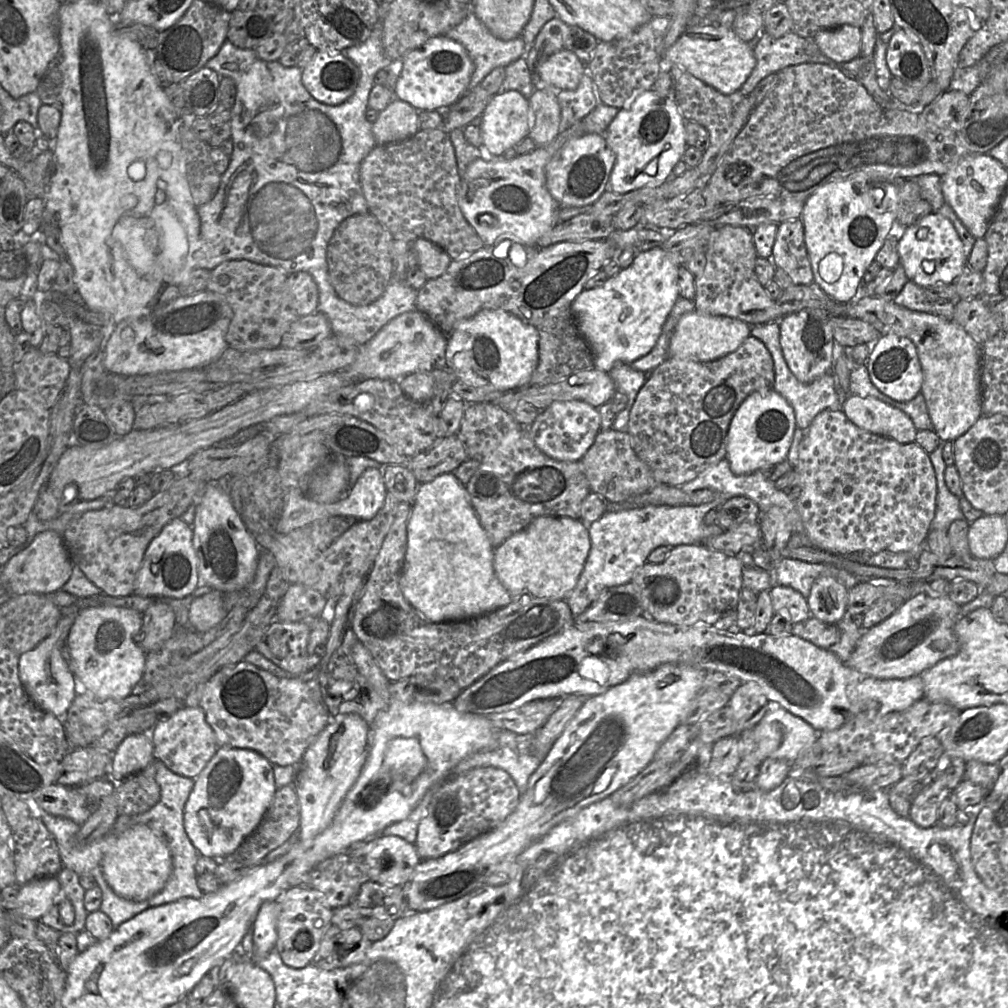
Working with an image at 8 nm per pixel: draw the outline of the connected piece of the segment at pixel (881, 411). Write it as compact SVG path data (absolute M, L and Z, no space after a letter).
M850 395L842 405L846 417L859 428L898 443L915 441L917 429L911 418L875 397Z

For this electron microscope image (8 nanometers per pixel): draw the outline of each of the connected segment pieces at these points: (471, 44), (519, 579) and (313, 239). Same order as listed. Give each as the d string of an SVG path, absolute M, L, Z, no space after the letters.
M473 11L444 36L461 44L473 63L467 91L479 85L493 69L507 67L526 55L526 45L521 37L509 41L496 38Z
M539 516L494 548L493 567L512 600L522 595L565 599L574 589L590 551L588 524L566 516Z
M384 19L377 20L371 35L361 44L344 49L341 54L351 60L359 69L360 77L354 93L343 103L338 105L328 105L314 99L306 90L302 83L302 69L297 66L284 67L278 61L266 62L261 60L254 49L241 49L236 47L230 41L226 40L221 46L218 53L209 59L205 67L216 71L220 77L226 76L234 80L237 87L236 99L231 109L231 139L233 141L233 152L230 156L229 166L221 175L220 186L214 197L207 203L197 205L195 202L183 204L183 209L173 209L174 214L184 227L188 239L188 253L185 265L189 265L194 269L204 268L212 270L219 264L229 260L249 260L251 262L273 266L281 269L285 274L291 274L297 271L308 272L315 280L319 301L317 311L323 313L329 320L333 333L351 338L357 345L362 346L371 340L389 321L398 315L416 309L417 290L412 288L406 281L391 279L383 294L374 302L367 305L354 305L346 302L336 293L330 282L327 263L327 248L329 241L338 227L338 225L346 218L362 213L369 213L369 207L364 197L360 182L359 168L362 160L377 145L372 132L372 123L366 118L368 109L368 97L371 88L374 85L374 77L380 69L384 69L392 62L383 51L381 35L383 30Z

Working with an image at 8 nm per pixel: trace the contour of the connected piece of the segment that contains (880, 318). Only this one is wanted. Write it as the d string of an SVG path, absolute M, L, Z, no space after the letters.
M856 296L846 303L846 316L857 318L872 325L880 335L897 334L909 338L916 346L923 371L921 393L925 398L934 431L941 441L955 441L967 432L982 415L981 357L982 344L972 338L961 326L933 313L912 311L878 297Z

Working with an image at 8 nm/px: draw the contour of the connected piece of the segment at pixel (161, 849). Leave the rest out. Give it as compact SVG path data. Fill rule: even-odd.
M137 824L117 837L115 844L102 858L101 870L115 894L130 901L141 902L163 889L172 872L172 858L158 830L146 824Z

